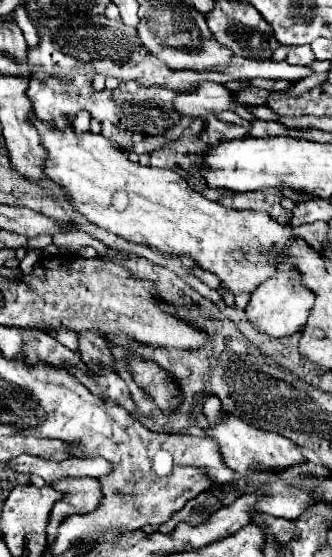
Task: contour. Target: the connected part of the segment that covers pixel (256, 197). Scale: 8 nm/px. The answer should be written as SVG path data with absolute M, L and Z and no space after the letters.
M267 188L267 190L257 190L257 192L243 192L243 194L235 194L235 196L221 196L221 200L217 200L219 204L227 206L227 208L249 208L249 210L265 210L269 212L279 224L289 224L289 212L279 204L283 198L283 194L277 188Z

